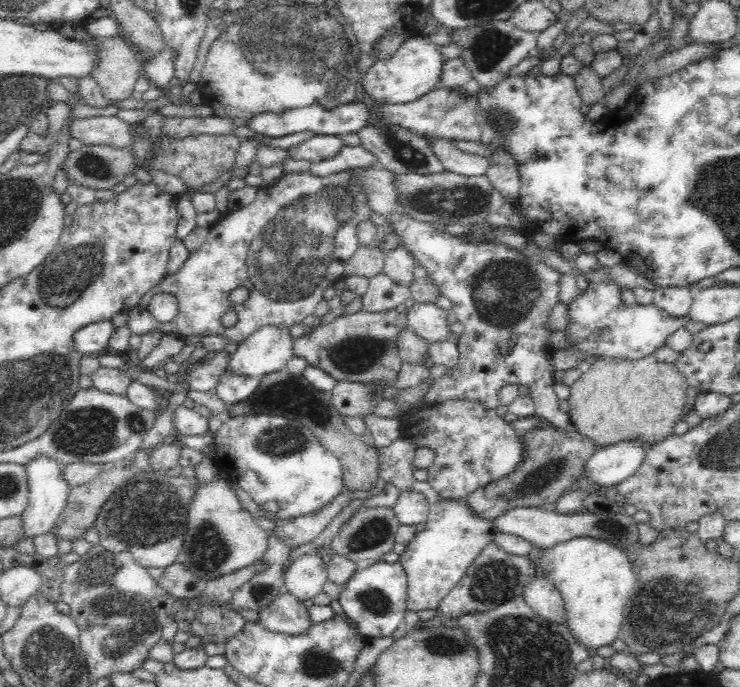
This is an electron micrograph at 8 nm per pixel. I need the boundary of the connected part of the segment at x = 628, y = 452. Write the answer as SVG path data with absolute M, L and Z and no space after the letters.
M641 438L601 446L585 462L584 477L592 478L603 489L614 487L632 477L641 467L650 444Z

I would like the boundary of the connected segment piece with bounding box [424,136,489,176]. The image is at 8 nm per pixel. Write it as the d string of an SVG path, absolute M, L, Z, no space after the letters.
M424 136L432 153L442 163L444 171L464 176L482 176L487 174L489 159L459 150L454 139L432 139Z

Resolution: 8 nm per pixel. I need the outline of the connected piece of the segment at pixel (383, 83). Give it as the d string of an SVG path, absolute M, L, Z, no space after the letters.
M410 37L389 59L375 61L362 75L363 92L384 105L414 102L436 88L446 60L447 58L441 53L440 46L430 41L428 37Z

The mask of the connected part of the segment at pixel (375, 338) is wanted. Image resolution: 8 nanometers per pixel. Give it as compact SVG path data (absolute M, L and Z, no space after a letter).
M362 308L354 314L342 314L330 323L316 323L303 336L294 338L294 355L326 371L336 381L395 382L402 366L398 338L405 322L406 314L396 309L370 312Z

